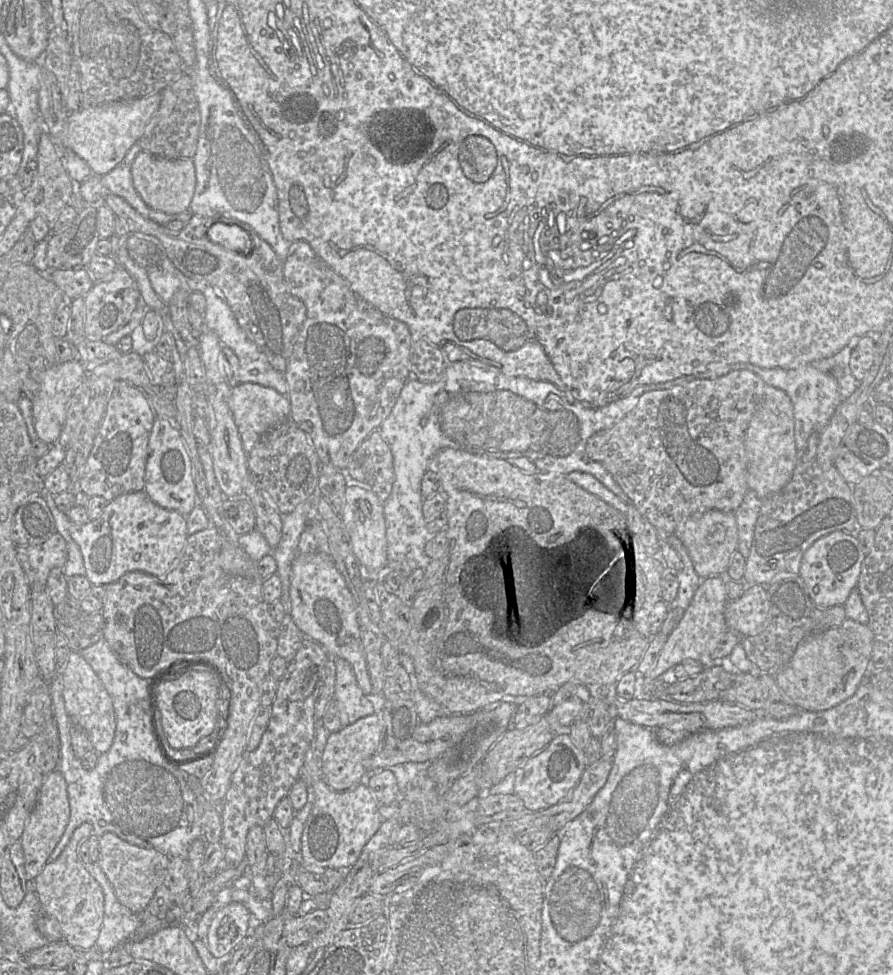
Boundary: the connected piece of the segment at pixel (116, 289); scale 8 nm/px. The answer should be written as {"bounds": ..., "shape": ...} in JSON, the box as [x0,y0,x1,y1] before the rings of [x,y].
{"bounds":[83,265,139,340],"shape":[[[121,265],[108,280],[96,281],[91,290],[83,297],[84,336],[89,340],[103,340],[111,333],[125,326],[138,305],[139,288],[134,278]]]}

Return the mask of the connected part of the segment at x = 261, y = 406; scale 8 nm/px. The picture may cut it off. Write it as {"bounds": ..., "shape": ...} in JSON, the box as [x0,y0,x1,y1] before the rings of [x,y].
{"bounds":[230,383,290,454],"shape":[[[239,383],[232,388],[230,409],[239,431],[244,451],[248,454],[271,428],[290,419],[290,401],[276,390],[256,383]]]}

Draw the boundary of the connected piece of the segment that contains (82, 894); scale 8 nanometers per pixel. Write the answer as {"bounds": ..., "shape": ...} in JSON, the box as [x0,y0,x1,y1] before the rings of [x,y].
{"bounds":[34,823,104,950],"shape":[[[82,823],[75,829],[60,856],[49,861],[34,880],[41,912],[57,920],[65,942],[83,950],[95,948],[104,916],[103,891],[78,855],[79,843],[91,834],[92,825]]]}

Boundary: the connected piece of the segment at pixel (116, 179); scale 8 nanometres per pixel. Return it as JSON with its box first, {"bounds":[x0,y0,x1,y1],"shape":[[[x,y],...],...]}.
{"bounds":[100,163,193,225],"shape":[[[123,163],[100,178],[102,184],[111,194],[123,198],[141,215],[160,225],[165,225],[167,222],[175,219],[186,224],[193,215],[191,211],[181,214],[170,214],[147,205],[134,187],[130,166]]]}

